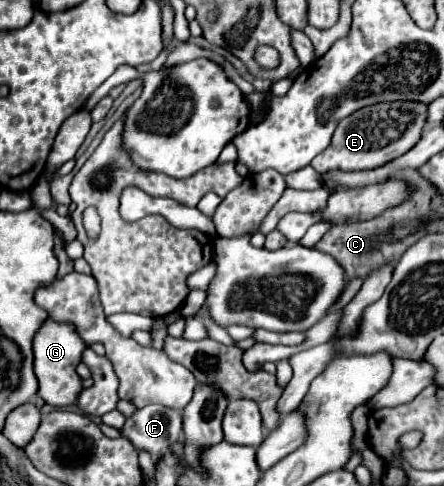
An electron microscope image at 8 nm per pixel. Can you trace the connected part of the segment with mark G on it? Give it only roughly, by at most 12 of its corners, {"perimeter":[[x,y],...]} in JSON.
{"perimeter":[[48,318],[34,336],[38,396],[72,406],[86,344]]}

